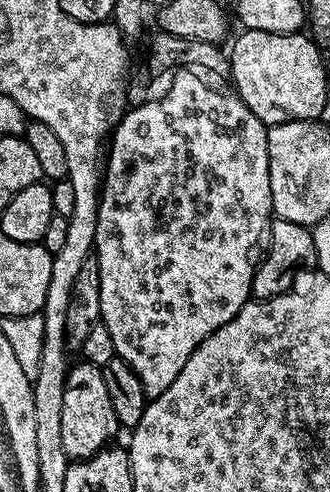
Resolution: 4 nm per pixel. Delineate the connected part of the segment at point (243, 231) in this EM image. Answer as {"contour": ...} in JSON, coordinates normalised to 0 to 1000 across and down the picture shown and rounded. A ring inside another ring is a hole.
{"contour":[[[585,138],[536,142],[518,154],[515,183],[491,201],[433,203],[433,213],[385,220],[367,246],[345,260],[327,287],[327,317],[315,327],[315,366],[303,376],[297,402],[297,451],[291,453],[291,486],[285,514],[303,543],[303,632],[306,659],[327,665],[327,681],[339,681],[345,715],[412,754],[424,778],[442,789],[445,809],[464,811],[521,787],[533,762],[558,754],[558,738],[679,657],[691,657],[712,630],[736,628],[761,610],[758,585],[770,573],[770,553],[800,520],[800,492],[812,467],[794,459],[800,441],[824,441],[824,388],[818,386],[818,325],[812,323],[809,256],[791,242],[764,234],[758,220],[736,209],[718,187],[682,189],[621,165]]]}

